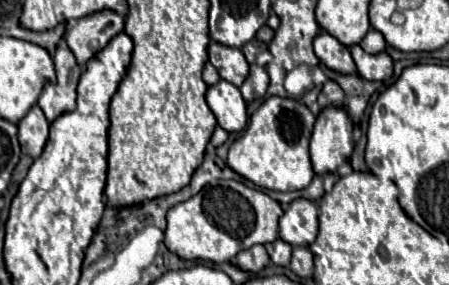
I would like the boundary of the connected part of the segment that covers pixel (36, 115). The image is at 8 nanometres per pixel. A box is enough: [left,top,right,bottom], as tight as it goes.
[17,105,49,159]

